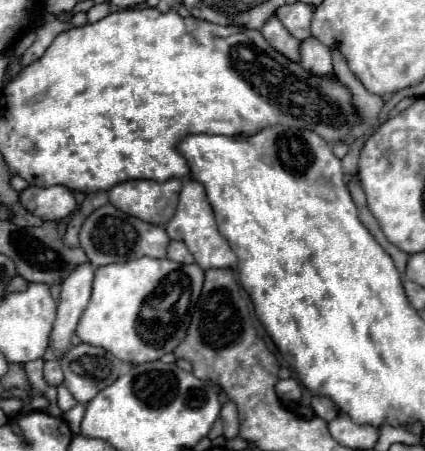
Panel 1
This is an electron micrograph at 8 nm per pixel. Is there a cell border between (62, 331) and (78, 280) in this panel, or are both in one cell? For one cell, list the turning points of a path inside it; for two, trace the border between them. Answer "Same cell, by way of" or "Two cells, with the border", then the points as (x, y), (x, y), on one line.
Same cell, by way of (71, 320), (73, 305)

